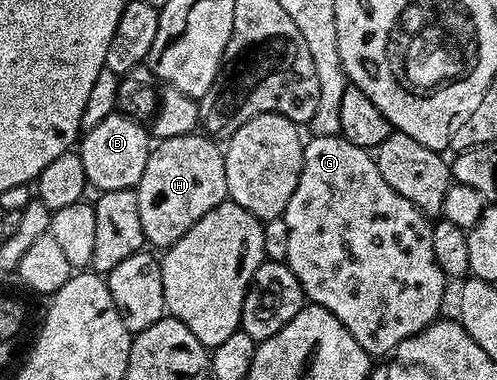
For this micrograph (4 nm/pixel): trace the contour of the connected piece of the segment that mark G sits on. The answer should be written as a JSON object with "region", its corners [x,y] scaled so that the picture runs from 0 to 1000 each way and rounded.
{"region":[[[676,353],[624,361],[614,374],[602,484],[586,505],[569,571],[584,613],[573,689],[594,716],[616,787],[672,826],[744,937],[789,934],[805,900],[879,845],[895,795],[899,734],[867,653],[865,576],[771,474],[744,397]]]}

